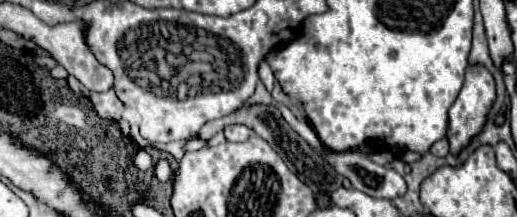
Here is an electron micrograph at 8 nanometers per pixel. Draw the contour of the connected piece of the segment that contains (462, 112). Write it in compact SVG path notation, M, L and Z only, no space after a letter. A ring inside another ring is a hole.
M469 66L465 84L449 110L447 138L451 152L457 154L469 140L481 132L487 112L495 100L493 76L483 66Z

